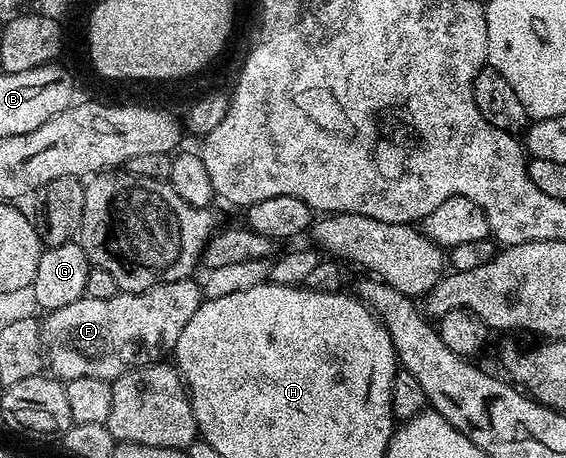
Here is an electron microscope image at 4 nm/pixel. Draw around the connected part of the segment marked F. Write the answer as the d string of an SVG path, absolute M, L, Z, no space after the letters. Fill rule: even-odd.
M172 281L142 293L118 291L111 299L84 296L67 307L46 312L39 332L48 372L62 382L86 377L112 383L134 366L160 362L164 353L176 350L183 327L199 311L203 289L195 282Z

